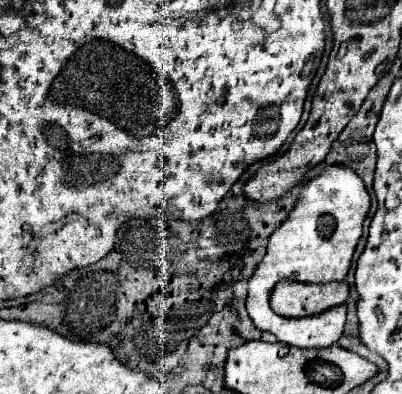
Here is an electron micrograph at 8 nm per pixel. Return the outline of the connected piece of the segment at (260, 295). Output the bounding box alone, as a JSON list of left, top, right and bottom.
[246,165,370,349]

